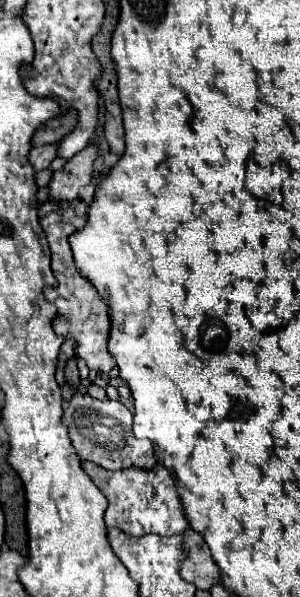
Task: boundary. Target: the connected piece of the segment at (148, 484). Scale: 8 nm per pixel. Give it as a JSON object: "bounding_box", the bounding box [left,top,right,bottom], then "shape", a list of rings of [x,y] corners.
{"bounding_box":[83,462,189,536],"shape":[[[83,462],[83,470],[109,500],[109,508],[105,512],[105,524],[109,528],[119,528],[131,536],[145,536],[145,534],[173,536],[181,534],[189,526],[181,506],[181,498],[177,494],[175,480],[165,466],[157,464],[153,470],[127,468],[111,472],[103,470],[101,466],[95,466],[93,462]]]}

